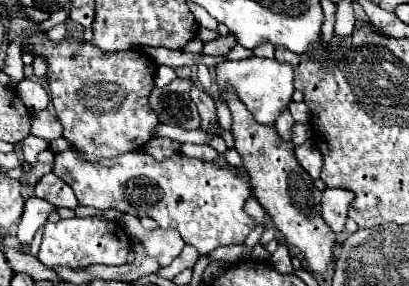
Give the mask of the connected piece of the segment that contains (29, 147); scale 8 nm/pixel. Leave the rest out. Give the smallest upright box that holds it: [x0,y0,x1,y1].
[23,136,49,168]

